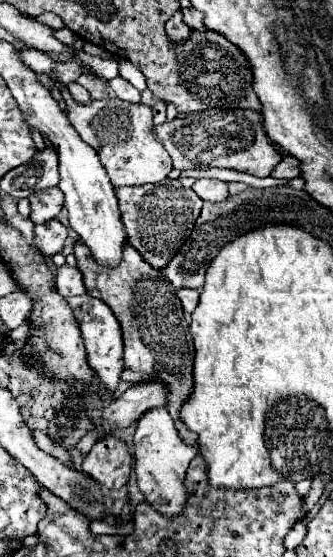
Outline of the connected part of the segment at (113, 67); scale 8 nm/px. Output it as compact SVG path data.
M79 51L77 59L93 68L98 75L105 77L109 81L119 75L118 61L114 57L104 60L98 56L89 55L85 51Z

